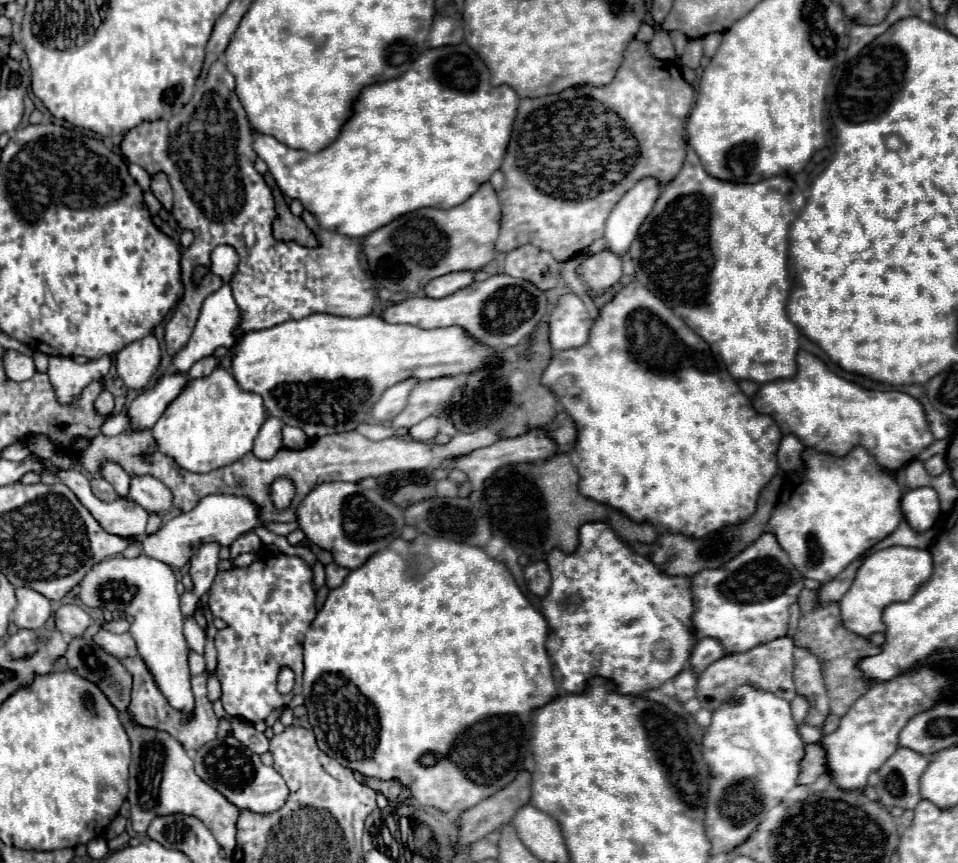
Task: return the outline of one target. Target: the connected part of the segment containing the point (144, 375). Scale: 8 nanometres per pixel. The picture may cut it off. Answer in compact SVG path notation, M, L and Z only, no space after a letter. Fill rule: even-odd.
M150 334L142 340L128 344L116 354L116 370L126 388L142 390L148 386L150 378L160 364L158 340Z

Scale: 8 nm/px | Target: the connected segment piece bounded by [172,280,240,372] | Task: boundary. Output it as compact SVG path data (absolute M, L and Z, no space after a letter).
M226 280L224 286L222 286L218 292L214 292L212 296L208 296L208 298L204 300L200 318L198 318L198 322L196 322L196 328L194 328L194 334L192 334L190 342L186 344L186 348L182 348L182 350L172 358L174 368L176 368L178 372L188 372L194 362L198 362L198 360L204 358L204 356L210 356L218 346L230 348L232 342L234 342L232 332L236 330L236 320L240 320L240 312L238 312L238 308L236 308L236 302L234 302L234 298L232 298L232 292L230 292L228 280Z

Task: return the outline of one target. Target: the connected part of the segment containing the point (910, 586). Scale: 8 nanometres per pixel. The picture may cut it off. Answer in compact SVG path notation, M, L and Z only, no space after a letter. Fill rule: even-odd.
M890 546L870 554L864 564L858 568L858 574L852 582L852 588L840 600L840 614L844 626L850 632L860 632L860 636L870 636L876 632L884 632L886 626L882 622L882 612L886 606L894 602L904 602L914 596L914 592L932 576L932 554L930 550L906 548L906 546Z

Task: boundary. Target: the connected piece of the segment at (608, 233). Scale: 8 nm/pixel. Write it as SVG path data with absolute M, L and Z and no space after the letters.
M654 178L640 180L610 212L604 226L606 250L616 256L624 256L634 242L638 228L652 212L654 202L660 196L660 184Z

